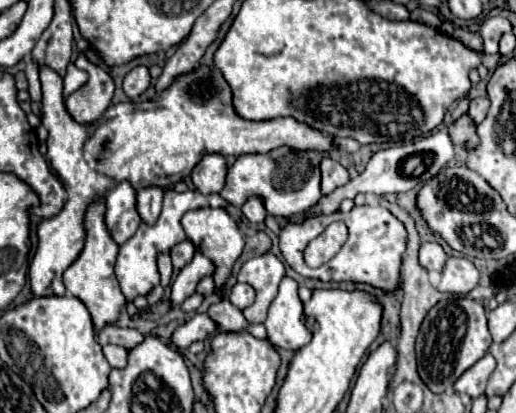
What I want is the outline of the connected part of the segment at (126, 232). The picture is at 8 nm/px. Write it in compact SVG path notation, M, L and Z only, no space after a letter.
M129 181L117 183L107 191L107 213L105 221L113 235L113 239L123 245L139 227L141 217L137 211L137 191L129 185Z

